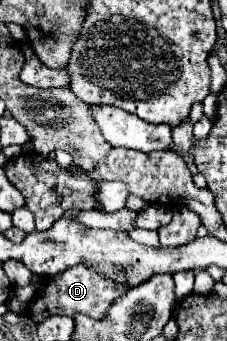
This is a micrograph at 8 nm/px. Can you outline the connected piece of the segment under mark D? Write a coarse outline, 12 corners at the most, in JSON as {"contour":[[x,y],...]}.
{"contour":[[85,265],[45,279],[29,305],[35,323],[83,313],[105,319],[129,283]]}

